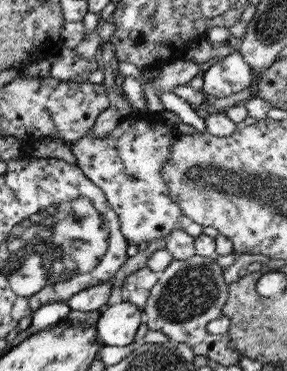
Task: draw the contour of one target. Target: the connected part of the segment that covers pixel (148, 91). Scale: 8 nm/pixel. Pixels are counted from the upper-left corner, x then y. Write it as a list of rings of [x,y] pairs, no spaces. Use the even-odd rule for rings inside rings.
[[[179,58],[164,65],[156,78],[151,78],[150,84],[146,84],[142,91],[146,97],[146,108],[149,112],[160,115],[165,111],[162,100],[158,97],[160,89],[162,91],[172,91],[175,86],[190,82],[200,72],[200,64],[194,60]]]

